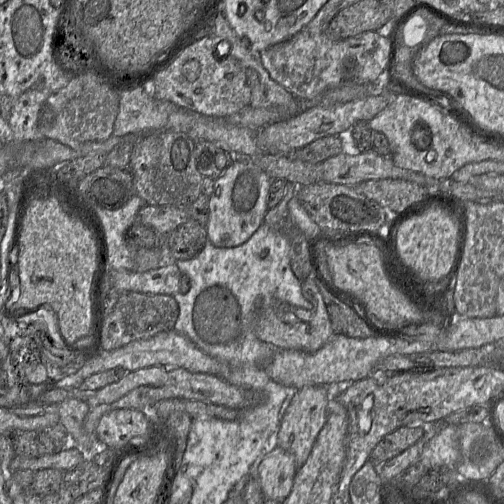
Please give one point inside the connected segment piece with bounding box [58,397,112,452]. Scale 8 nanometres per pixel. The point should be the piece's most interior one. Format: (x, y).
(80, 421)

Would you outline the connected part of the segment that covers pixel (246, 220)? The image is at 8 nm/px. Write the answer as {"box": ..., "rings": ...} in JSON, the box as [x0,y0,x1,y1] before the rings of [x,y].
{"box":[205,162,271,248],"rings":[[[233,162],[215,179],[213,194],[209,197],[209,218],[205,225],[209,241],[216,247],[231,248],[245,243],[263,224],[268,210],[271,178],[251,162]]]}

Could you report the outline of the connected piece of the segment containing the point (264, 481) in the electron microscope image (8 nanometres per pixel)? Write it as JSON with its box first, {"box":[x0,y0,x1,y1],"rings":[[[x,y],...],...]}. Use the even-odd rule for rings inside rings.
{"box":[257,446,297,503],"rings":[[[279,446],[260,458],[257,470],[262,492],[267,500],[282,503],[293,488],[297,471],[295,458]]]}

